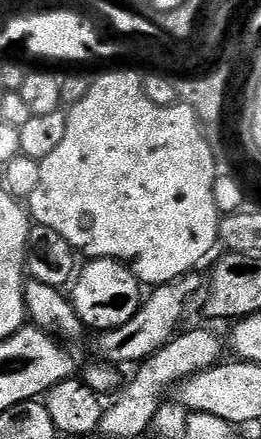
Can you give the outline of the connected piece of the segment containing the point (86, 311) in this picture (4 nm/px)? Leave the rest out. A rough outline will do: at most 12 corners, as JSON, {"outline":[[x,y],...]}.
{"outline":[[92,259],[69,291],[95,333],[139,311],[139,280],[126,263]]}

